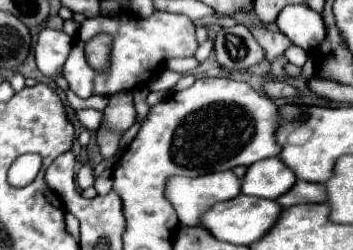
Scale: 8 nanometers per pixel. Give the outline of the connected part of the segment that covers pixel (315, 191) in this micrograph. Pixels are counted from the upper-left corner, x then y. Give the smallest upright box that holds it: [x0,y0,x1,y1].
[277,180,327,208]

